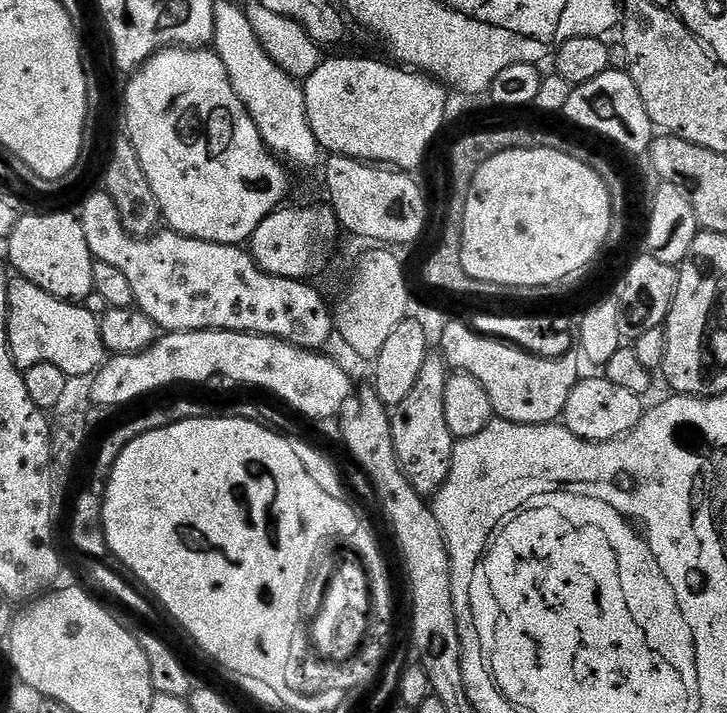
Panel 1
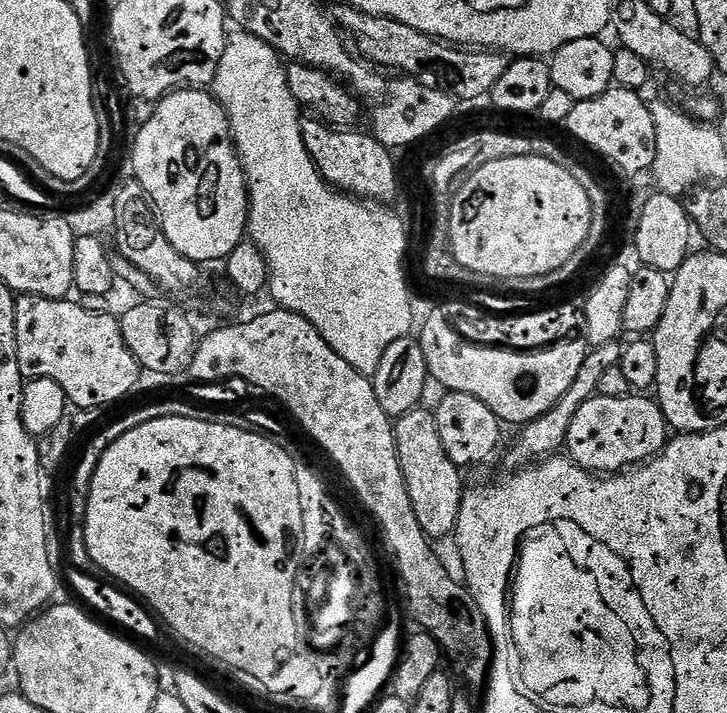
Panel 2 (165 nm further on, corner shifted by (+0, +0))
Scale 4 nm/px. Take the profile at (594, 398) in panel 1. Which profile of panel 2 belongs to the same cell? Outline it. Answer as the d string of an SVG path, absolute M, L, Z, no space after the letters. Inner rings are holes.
M597 394L582 402L578 414L574 414L574 422L570 422L566 441L568 459L587 472L615 474L656 456L668 443L670 429L659 403L648 398L644 394L629 394L622 398Z

